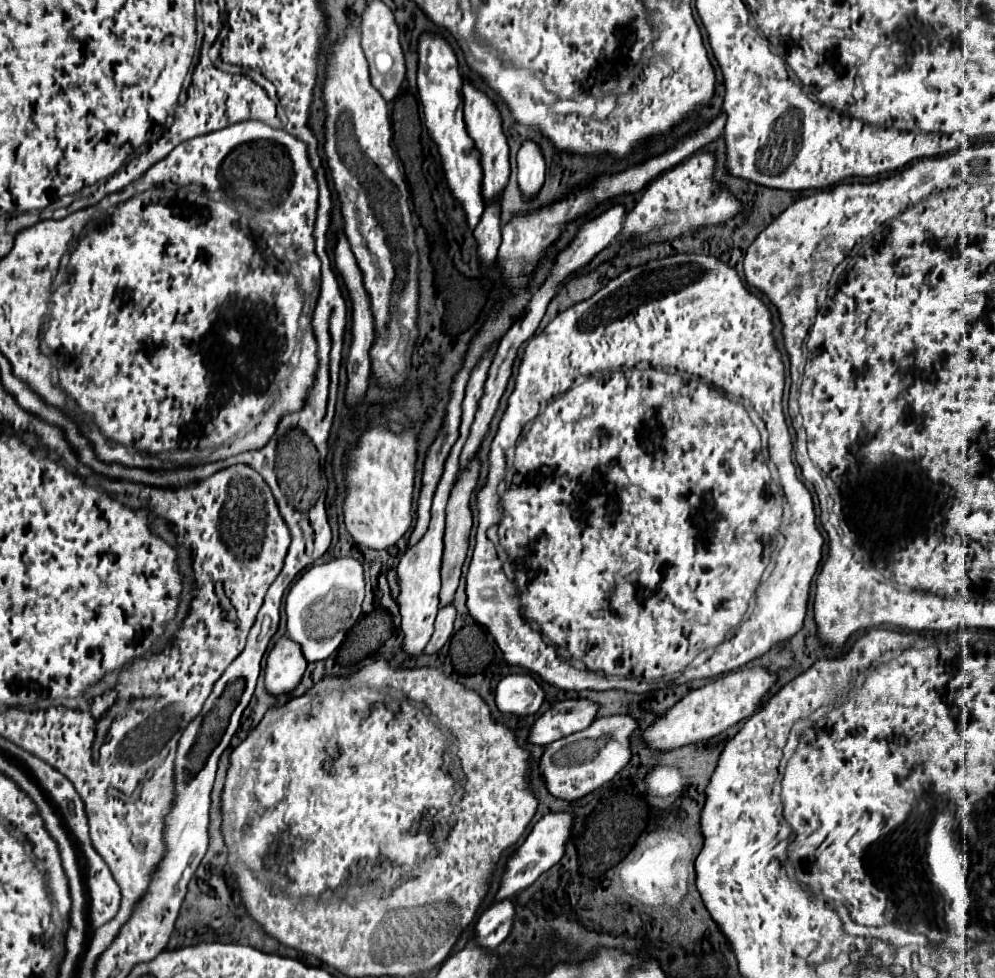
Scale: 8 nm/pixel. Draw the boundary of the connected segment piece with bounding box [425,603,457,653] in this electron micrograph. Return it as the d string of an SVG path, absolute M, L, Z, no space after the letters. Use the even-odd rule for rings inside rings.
M449 603L449 605L445 605L445 607L439 609L437 619L435 619L435 633L433 633L431 641L427 643L425 653L437 653L437 651L447 643L447 639L449 639L451 633L453 633L455 615L457 615L457 609L455 609L453 603Z

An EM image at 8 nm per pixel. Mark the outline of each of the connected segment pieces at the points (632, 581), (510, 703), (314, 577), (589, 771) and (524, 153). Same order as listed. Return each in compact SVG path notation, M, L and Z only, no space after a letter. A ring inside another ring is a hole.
M673 255L673 257L655 259L655 261L649 261L647 265L641 265L641 267L623 271L619 277L615 277L615 279L609 281L603 289L599 289L593 297L589 297L589 299L585 299L585 301L573 305L571 309L559 313L559 315L557 315L557 317L543 329L543 333L535 335L535 337L527 343L525 353L523 353L523 359L521 359L521 365L519 365L519 375L517 375L517 381L515 381L515 391L513 391L511 397L509 397L507 411L505 411L505 415L503 415L503 419L501 419L501 423L499 423L499 431L497 431L497 435L495 435L495 439L493 439L493 445L491 445L487 485L479 491L479 527L477 527L477 543L475 543L475 551L473 551L473 557L471 557L471 565L469 565L469 573L467 573L467 589L465 589L465 593L467 593L467 607L469 607L469 613L473 615L473 619L475 619L477 623L487 625L489 633L495 637L499 649L503 651L507 663L521 665L521 667L525 667L525 669L529 669L529 671L533 671L533 673L539 673L539 675L545 677L549 683L553 683L553 685L557 685L557 687L563 687L563 689L575 689L575 691L581 691L581 689L595 689L595 691L603 691L603 689L625 689L625 691L643 693L643 691L653 691L653 689L665 687L663 679L657 679L657 677L663 677L663 675L667 675L669 683L685 683L689 681L689 679L707 679L707 677L717 677L717 675L721 675L721 673L733 671L733 669L745 665L747 661L751 661L751 659L755 659L755 657L761 657L765 651L771 649L771 645L775 645L775 643L779 643L779 641L785 641L785 639L793 637L793 635L803 627L803 619L805 619L805 611L807 611L807 599L809 599L809 589L811 589L811 579L813 579L813 575L815 575L815 571L817 571L817 567L819 567L819 561L821 561L823 537L821 537L819 531L815 529L815 511L813 511L812 496L809 495L807 487L805 487L805 485L797 479L797 475L795 475L795 465L793 465L793 459L791 459L791 449L793 449L793 445L791 445L791 435L789 435L789 429L787 429L787 423L785 423L785 415L783 415L783 407L781 407L783 385L785 385L785 371L783 371L781 353L775 349L775 339L773 339L773 335L771 335L771 329L773 329L773 325L771 325L771 313L769 313L769 309L763 305L763 301L761 301L759 297L751 295L751 293L745 289L745 285L741 283L741 279L737 277L737 273L735 273L731 267L727 267L723 261L719 261L719 259L715 259L715 257L707 257L707 255ZM667 367L677 369L679 373L673 373L673 375L671 375L671 373L665 373L663 369L667 369ZM749 417L760 417L765 421L765 425L767 425L767 431L769 431L769 459L771 459L771 461L775 463L775 467L779 469L779 476L777 477L778 482L775 482L775 484L778 485L775 485L775 490L769 491L769 483L772 483L771 487L773 489L774 482L771 482L771 474L767 471L763 459L759 457L759 449L761 449L759 443L761 443L761 439L759 439L759 431L755 429L755 425L751 423ZM511 445L515 445L516 449L514 463L509 467L506 463L505 451L507 451ZM503 480L507 483L507 491L505 491L505 495L503 495L503 515L501 515L501 511L499 511L499 503L501 503L501 499L499 499L499 493L497 493L497 485L499 485L499 481ZM779 499L782 501L783 519L786 523L777 529L779 527ZM497 523L499 523L501 543L503 543L503 547L507 549L511 561L517 565L517 567L515 567L515 569L517 569L517 579L515 579L515 583L517 583L517 587L521 589L521 595L523 595L525 617L535 619L535 621L543 627L543 635L547 635L547 637L549 637L555 645L559 645L559 647L567 645L571 657L573 657L575 661L577 661L577 659L585 661L585 665L587 665L589 669L577 669L577 667L571 663L569 657L561 657L559 649L553 647L553 645L547 645L547 643L543 641L543 637L541 637L537 631L533 631L531 625L521 617L521 599L519 599L519 595L517 595L517 591L515 591L515 585L505 577L505 573L503 573L503 561L499 559L499 555L497 555L497 551L495 551L495 545L493 545L493 543L489 541L489 537L487 537L487 529L489 529L491 525L497 525ZM705 647L714 648L715 650L713 651L713 655L709 657L709 663L711 663L711 665L705 663L707 659L696 659L695 657L695 655L697 655L699 651L703 651Z
M529 673L507 675L495 689L495 703L503 713L531 715L541 707L543 699L543 687Z
M353 557L331 559L321 565L311 565L293 583L285 599L287 635L303 647L307 661L325 661L345 641L347 631L361 615L365 597L363 565Z
M631 715L599 717L587 729L549 743L541 757L541 773L549 793L565 801L575 801L611 781L631 761L631 735L637 727L639 721Z
M525 139L519 153L517 153L517 165L519 165L519 187L527 197L533 197L545 179L545 159L541 153L541 147L533 139Z

